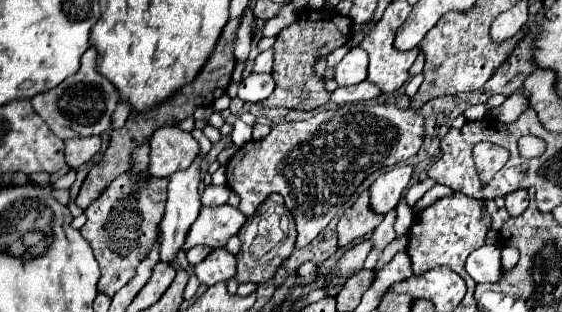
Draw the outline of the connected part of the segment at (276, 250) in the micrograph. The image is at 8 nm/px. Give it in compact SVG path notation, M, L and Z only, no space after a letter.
M272 193L260 207L258 211L248 217L248 221L242 225L242 229L238 231L238 237L242 241L242 247L236 255L238 259L238 283L244 281L252 281L252 283L264 283L270 281L278 267L290 257L290 253L294 251L296 245L296 231L292 227L290 215L284 207L284 199L278 193Z

